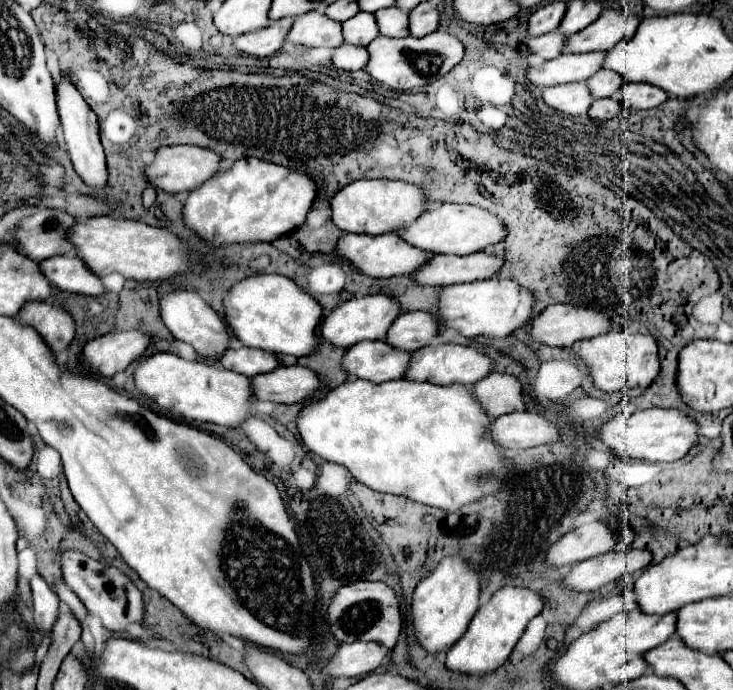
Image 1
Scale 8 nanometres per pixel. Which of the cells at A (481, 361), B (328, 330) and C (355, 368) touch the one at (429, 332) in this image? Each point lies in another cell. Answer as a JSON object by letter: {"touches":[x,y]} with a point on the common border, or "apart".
{"A":{"touches":[422,347]},"B":{"touches":[391,324]},"C":{"touches":[396,347]}}

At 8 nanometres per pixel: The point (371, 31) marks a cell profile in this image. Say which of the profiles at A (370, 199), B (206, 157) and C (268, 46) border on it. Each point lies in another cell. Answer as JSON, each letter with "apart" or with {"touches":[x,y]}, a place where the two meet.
{"A":"apart","B":"apart","C":"apart"}

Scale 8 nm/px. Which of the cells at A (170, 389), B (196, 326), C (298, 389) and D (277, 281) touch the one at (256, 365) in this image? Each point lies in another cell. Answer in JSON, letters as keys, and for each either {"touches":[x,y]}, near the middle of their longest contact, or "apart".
{"A":{"touches":[235,372]},"B":{"touches":[224,353]},"C":{"touches":[267,372]},"D":{"touches":[260,348]}}

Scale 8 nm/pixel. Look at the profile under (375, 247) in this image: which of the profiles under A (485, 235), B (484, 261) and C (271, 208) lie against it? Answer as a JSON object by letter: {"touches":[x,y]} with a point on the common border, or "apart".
{"A":{"touches":[416,246]},"B":{"touches":[424,264]},"C":"apart"}

